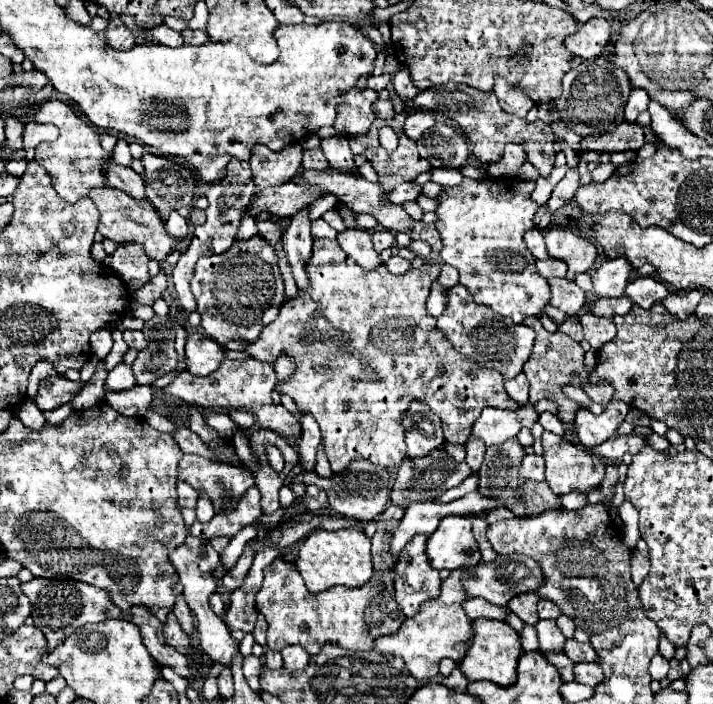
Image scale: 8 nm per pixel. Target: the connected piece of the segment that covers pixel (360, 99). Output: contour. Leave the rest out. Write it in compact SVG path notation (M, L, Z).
M351 88L343 92L343 102L337 108L337 120L333 128L339 132L339 136L355 136L355 134L367 134L371 128L371 122L375 120L373 102L377 100L377 92L365 88Z

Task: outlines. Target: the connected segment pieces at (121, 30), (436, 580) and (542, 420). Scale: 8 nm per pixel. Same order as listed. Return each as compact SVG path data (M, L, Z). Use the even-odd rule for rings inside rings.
M115 16L115 18L109 20L109 26L105 28L103 34L107 36L107 42L109 42L113 48L127 50L127 48L132 48L135 45L133 36L131 36L131 30L121 22L119 16Z
M413 536L397 562L395 600L405 616L415 616L421 602L439 596L441 578L439 570L427 562L425 540L427 536Z
M543 412L541 416L539 416L539 424L545 428L545 430L549 430L549 432L555 432L555 434L563 434L565 430L563 430L563 424L557 420L557 416L555 414L551 414L551 412Z

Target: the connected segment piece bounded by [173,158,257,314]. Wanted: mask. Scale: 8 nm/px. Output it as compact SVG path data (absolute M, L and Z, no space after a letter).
M235 158L227 166L227 176L223 180L207 186L207 194L205 194L209 200L209 208L205 210L207 222L203 226L195 226L193 240L191 240L189 248L181 254L179 262L173 268L173 282L175 282L175 290L177 290L177 300L179 300L179 306L183 308L185 314L191 314L197 308L195 298L189 290L189 282L191 282L197 258L205 256L205 254L221 254L233 244L233 240L237 238L237 230L239 230L239 224L243 218L245 206L251 202L251 196L255 194L255 190L257 188L255 188L255 182L251 180L249 164L243 160L235 160Z

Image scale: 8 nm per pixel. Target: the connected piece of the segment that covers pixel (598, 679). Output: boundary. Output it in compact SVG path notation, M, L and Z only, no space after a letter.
M597 662L575 664L575 680L589 688L597 688L597 684L603 682L603 670L599 668Z

